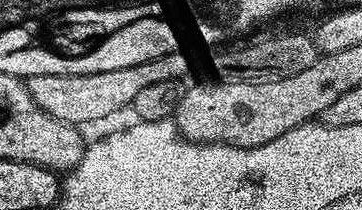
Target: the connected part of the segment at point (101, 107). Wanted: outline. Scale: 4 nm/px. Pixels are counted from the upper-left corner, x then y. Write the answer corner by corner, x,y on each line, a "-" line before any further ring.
178,50
151,58
147,62
131,65
129,68
113,69
110,72
89,74
56,74
41,72
25,80
30,98
42,111
62,122
76,126
79,122
100,119
118,108
132,105
137,92
150,84
181,80
189,70
187,52

